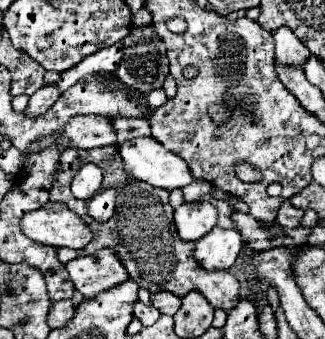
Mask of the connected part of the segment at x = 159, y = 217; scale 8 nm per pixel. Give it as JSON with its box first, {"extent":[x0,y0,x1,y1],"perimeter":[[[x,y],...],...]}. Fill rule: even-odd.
{"extent":[50,146,240,312],"perimeter":[[[104,146],[104,148],[92,148],[92,150],[80,150],[80,148],[66,148],[60,154],[60,166],[58,174],[54,174],[52,190],[50,190],[50,202],[62,202],[74,214],[84,218],[86,224],[90,224],[90,230],[94,232],[90,244],[84,248],[84,254],[90,256],[96,250],[110,248],[120,258],[122,266],[128,270],[128,276],[138,282],[140,288],[146,288],[150,294],[154,292],[172,292],[176,296],[184,296],[190,290],[200,292],[214,308],[220,308],[224,312],[234,310],[234,306],[240,302],[240,284],[234,274],[228,270],[208,272],[194,260],[194,242],[184,242],[178,238],[176,226],[172,222],[172,206],[168,204],[168,192],[164,188],[154,188],[144,182],[130,182],[124,174],[124,162],[118,154],[116,146]],[[84,164],[96,164],[100,166],[104,174],[102,186],[114,186],[118,188],[118,206],[116,214],[104,222],[98,224],[86,214],[86,200],[78,200],[70,192],[70,182],[74,174]]]}

